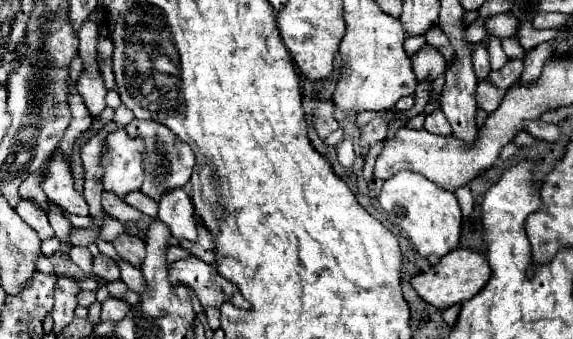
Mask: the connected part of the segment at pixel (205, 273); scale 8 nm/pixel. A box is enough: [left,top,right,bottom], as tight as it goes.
[169,256,251,308]

